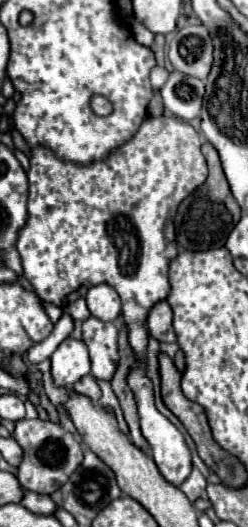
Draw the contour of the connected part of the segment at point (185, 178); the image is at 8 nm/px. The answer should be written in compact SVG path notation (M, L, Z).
M147 118L143 120L143 124L139 126L137 134L125 144L121 146L119 150L113 150L109 154L109 158L105 158L103 162L93 162L91 166L77 166L77 164L71 164L71 162L61 162L57 156L53 156L51 150L47 148L33 148L33 156L31 156L31 170L27 174L29 178L29 206L27 206L27 222L25 226L19 230L17 234L17 252L21 256L21 262L23 262L23 272L25 272L25 278L31 282L31 286L35 288L35 292L39 294L39 298L43 300L49 300L57 306L65 306L77 298L83 298L83 292L87 292L89 288L97 286L97 284L109 284L111 288L115 288L115 292L119 294L121 302L123 302L123 312L121 312L121 318L123 318L123 324L127 328L127 342L129 342L129 348L135 356L135 364L131 364L129 368L129 374L127 374L127 384L137 400L137 414L139 414L139 424L141 424L141 432L145 436L145 440L149 442L151 446L151 454L153 454L153 460L159 468L159 472L165 476L167 482L171 482L173 486L179 486L191 472L191 452L185 444L185 438L183 434L155 408L155 398L153 398L153 384L147 376L147 342L149 342L149 330L147 330L147 316L151 312L151 308L157 304L157 302L163 302L167 300L169 292L171 292L171 286L169 286L169 278L167 278L167 270L169 270L169 264L171 260L179 254L179 246L177 246L177 236L175 236L175 224L173 224L173 218L177 214L177 208L179 204L193 192L197 190L201 184L205 184L207 180L207 164L205 164L205 158L201 154L201 136L199 132L189 124L189 122L183 122L179 118Z

